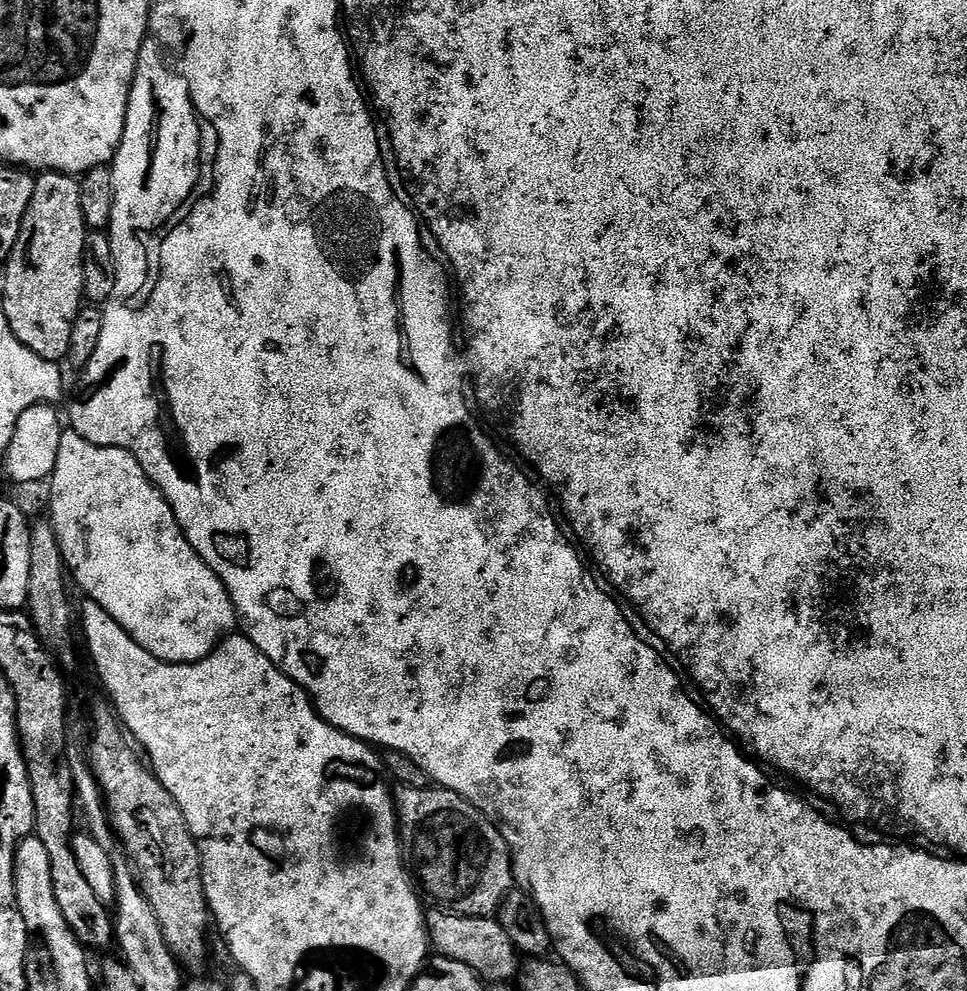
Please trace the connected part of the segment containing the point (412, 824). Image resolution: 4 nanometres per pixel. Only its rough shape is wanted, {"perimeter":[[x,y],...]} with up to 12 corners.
{"perimeter":[[449,788],[394,796],[439,907],[491,917],[514,888],[504,832]]}

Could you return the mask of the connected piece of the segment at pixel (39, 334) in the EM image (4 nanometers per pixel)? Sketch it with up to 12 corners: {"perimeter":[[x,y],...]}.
{"perimeter":[[41,172],[3,269],[10,330],[63,361],[84,300],[80,182]]}

